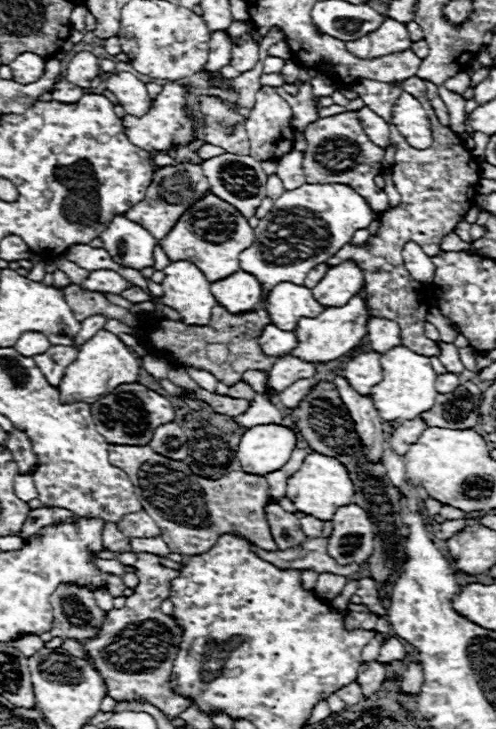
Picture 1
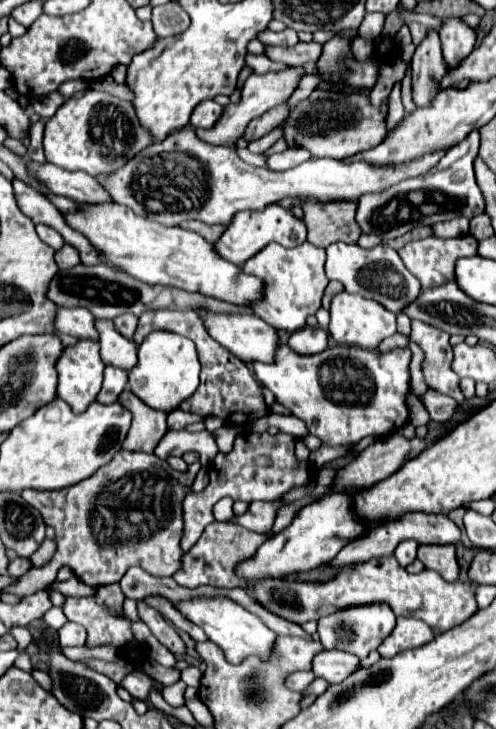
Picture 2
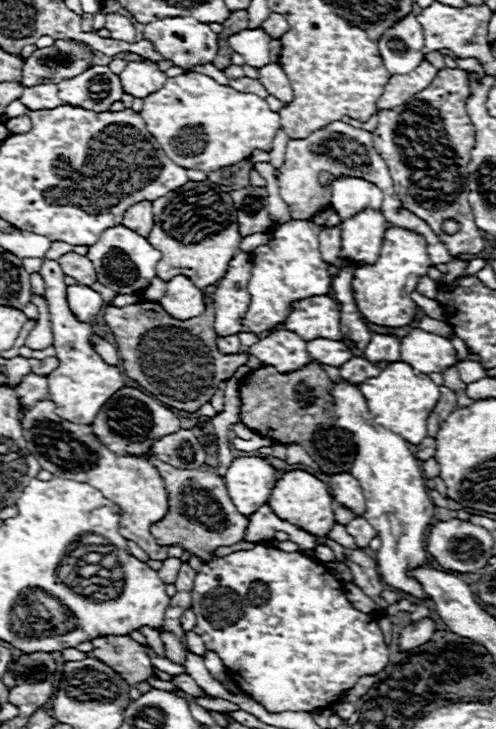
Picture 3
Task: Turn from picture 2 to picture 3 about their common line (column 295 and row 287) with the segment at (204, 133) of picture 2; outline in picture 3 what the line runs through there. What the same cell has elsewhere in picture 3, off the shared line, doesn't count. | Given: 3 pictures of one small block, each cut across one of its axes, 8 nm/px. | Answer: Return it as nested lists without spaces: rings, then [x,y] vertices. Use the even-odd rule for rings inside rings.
[[[74,284],[66,288],[68,304],[70,310],[76,314],[78,320],[82,322],[94,322],[94,318],[100,314],[104,308],[104,300],[98,292],[94,292],[90,286],[84,284]]]

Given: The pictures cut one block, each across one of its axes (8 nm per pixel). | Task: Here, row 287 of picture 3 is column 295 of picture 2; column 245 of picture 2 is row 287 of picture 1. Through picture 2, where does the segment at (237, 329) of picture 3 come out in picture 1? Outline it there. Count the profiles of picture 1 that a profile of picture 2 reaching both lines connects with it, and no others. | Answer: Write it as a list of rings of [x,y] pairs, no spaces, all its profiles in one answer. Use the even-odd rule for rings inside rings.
[[[238,270],[218,282],[212,282],[210,288],[218,298],[218,304],[226,306],[230,312],[252,310],[262,298],[262,284],[256,276],[244,270]]]

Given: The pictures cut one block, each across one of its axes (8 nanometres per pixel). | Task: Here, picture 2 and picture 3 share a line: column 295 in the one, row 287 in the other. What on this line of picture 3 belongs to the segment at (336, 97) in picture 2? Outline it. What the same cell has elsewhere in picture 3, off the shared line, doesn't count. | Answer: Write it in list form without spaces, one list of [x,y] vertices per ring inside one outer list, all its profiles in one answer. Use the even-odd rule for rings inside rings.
[[[120,224],[120,226],[112,226],[112,228],[104,230],[100,234],[98,242],[94,246],[90,246],[86,256],[94,264],[100,284],[112,288],[118,294],[136,294],[136,292],[142,292],[144,288],[148,288],[150,280],[156,276],[154,266],[162,254],[144,236],[140,236],[138,232]]]

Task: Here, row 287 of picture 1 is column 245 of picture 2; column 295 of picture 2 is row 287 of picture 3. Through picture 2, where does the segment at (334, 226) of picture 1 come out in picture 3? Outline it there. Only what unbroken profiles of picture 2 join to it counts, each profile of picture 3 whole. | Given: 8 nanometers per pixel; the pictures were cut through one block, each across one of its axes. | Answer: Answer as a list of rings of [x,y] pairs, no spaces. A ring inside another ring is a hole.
[[[293,219],[264,232],[268,242],[250,252],[252,276],[248,282],[248,292],[252,302],[242,320],[242,332],[260,334],[270,326],[282,324],[288,316],[288,304],[292,300],[310,298],[312,294],[330,294],[332,278],[328,264],[322,260],[318,241],[322,229],[322,225],[311,220]]]

